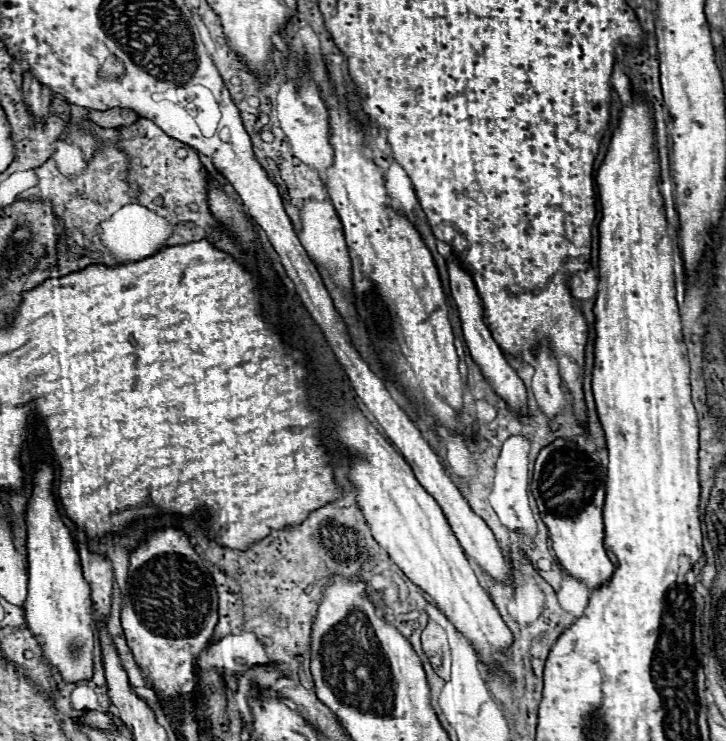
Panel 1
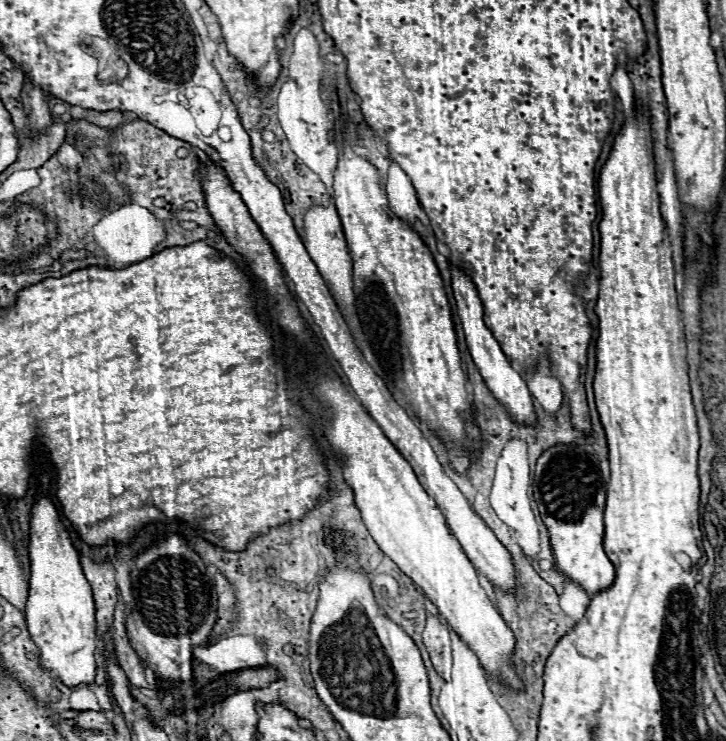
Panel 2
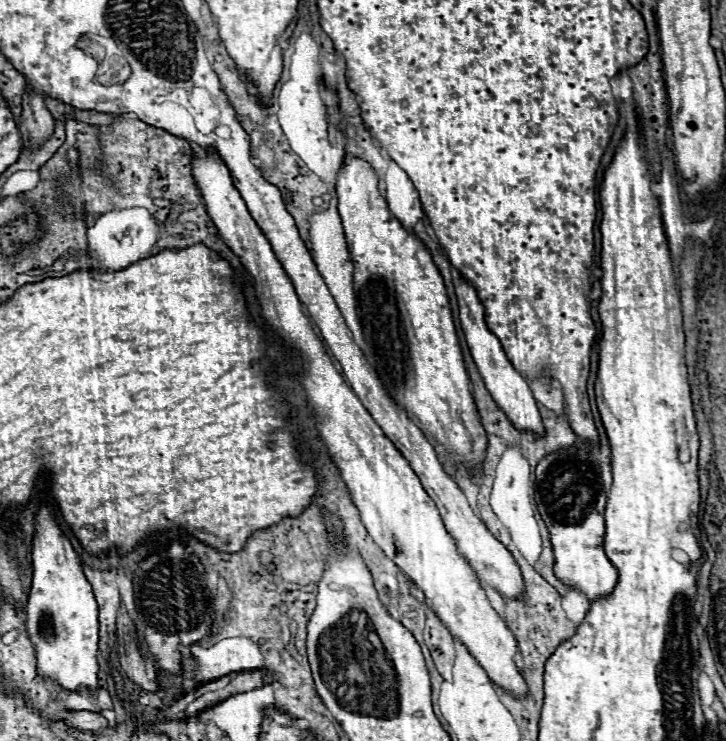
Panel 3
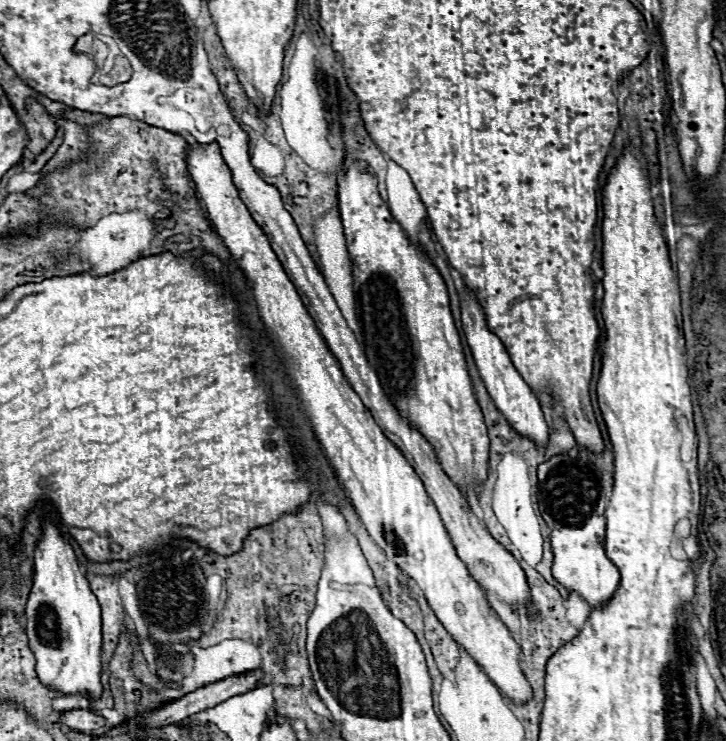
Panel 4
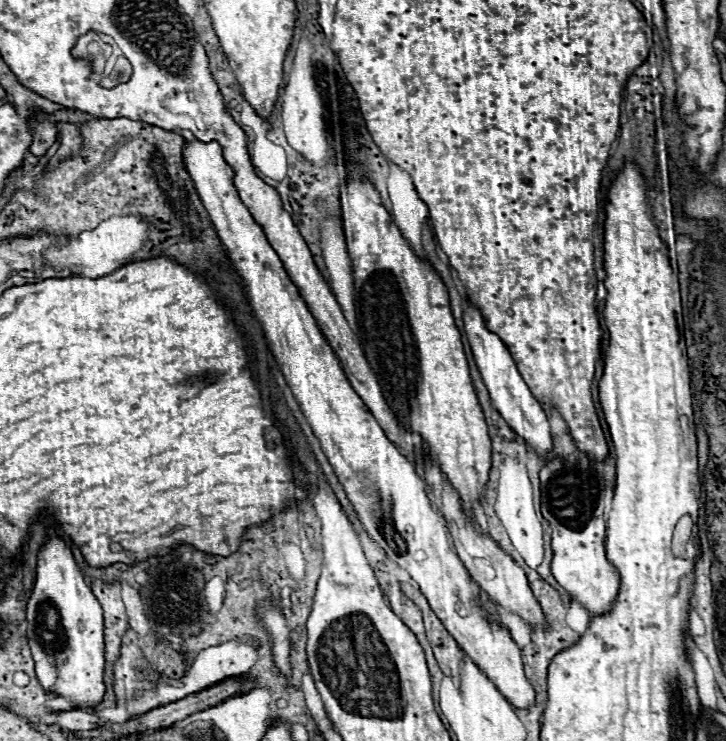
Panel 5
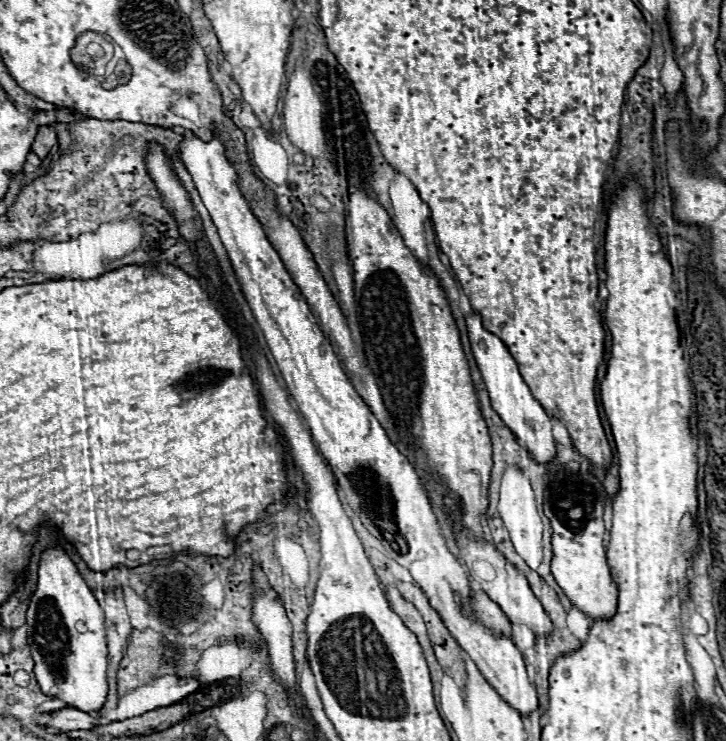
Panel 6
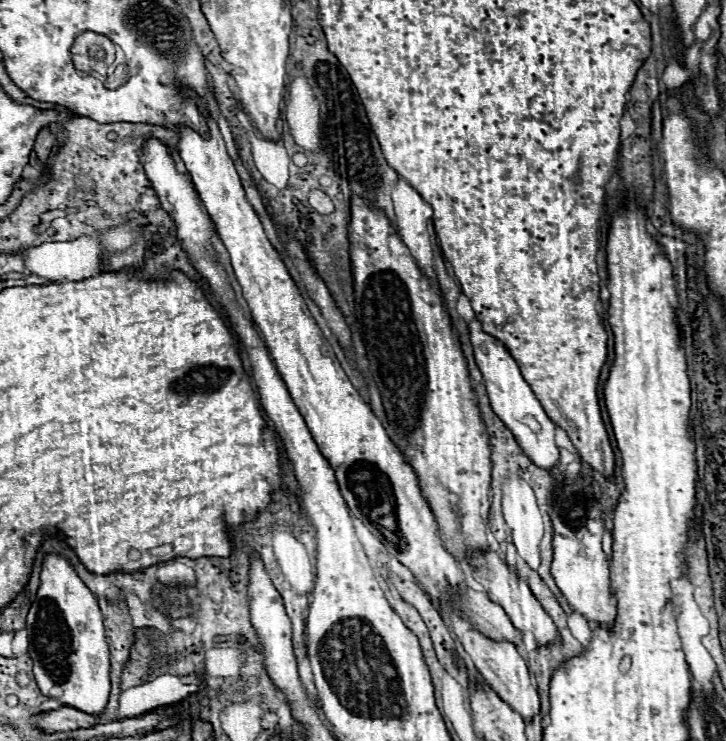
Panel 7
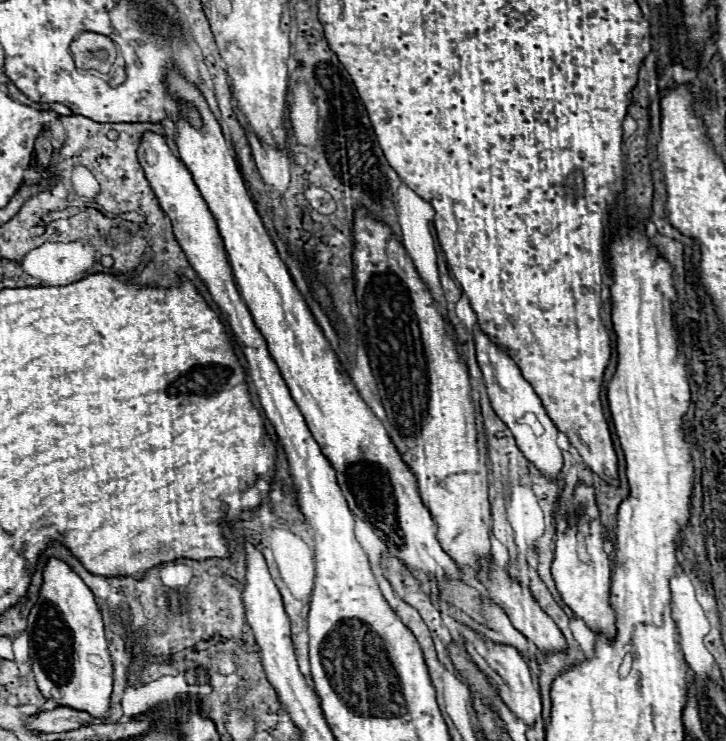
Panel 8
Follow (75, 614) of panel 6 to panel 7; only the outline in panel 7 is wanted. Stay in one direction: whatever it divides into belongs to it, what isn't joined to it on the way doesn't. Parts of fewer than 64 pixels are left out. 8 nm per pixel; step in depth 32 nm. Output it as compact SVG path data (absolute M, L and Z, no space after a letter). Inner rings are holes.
M52 554L46 556L42 562L42 572L40 572L38 598L30 606L28 622L26 622L26 630L30 636L30 658L34 660L32 670L34 670L38 688L42 690L44 696L94 716L104 714L108 696L110 696L110 654L108 654L108 642L106 642L102 622L104 622L104 616L98 608L94 594L74 572L72 564L62 556L52 556Z

